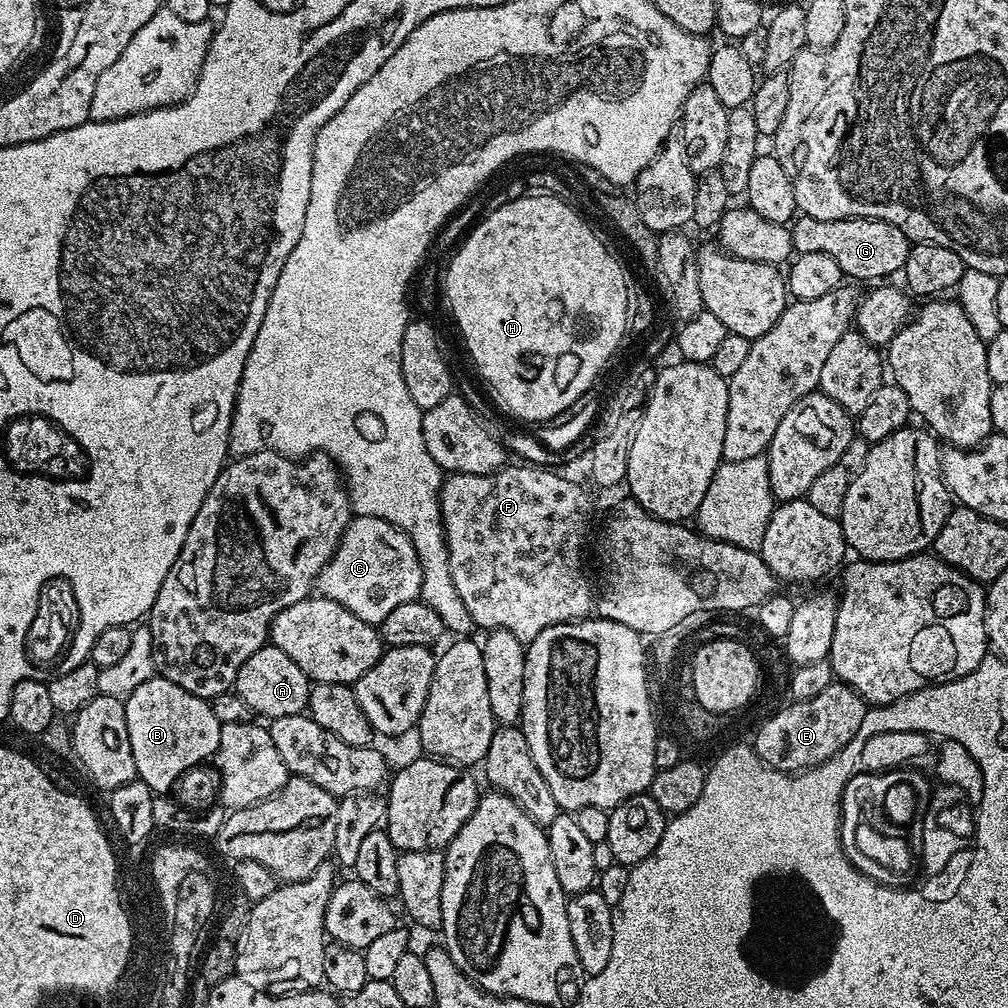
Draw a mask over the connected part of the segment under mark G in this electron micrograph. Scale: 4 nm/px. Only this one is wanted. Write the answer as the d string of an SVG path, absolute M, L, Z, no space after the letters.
M801 215L791 225L791 229L792 246L797 253L830 254L830 258L834 258L834 262L838 262L838 266L842 266L845 277L852 279L853 276L856 280L876 280L872 282L880 282L883 281L880 280L883 276L892 276L895 272L897 275L904 267L910 247L908 236L902 234L902 230L898 230L898 226L881 220L869 220L862 216L853 216L846 220L819 220L818 218Z

